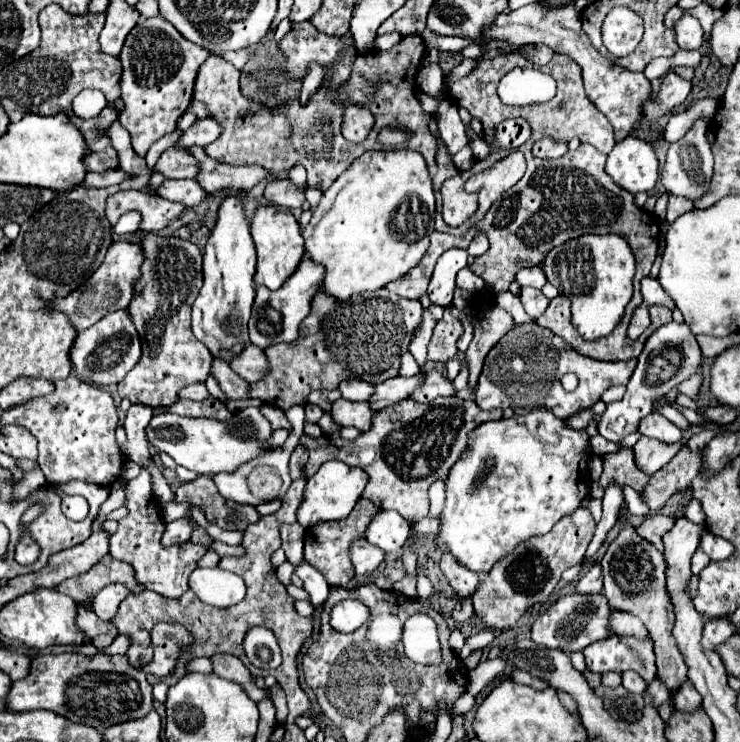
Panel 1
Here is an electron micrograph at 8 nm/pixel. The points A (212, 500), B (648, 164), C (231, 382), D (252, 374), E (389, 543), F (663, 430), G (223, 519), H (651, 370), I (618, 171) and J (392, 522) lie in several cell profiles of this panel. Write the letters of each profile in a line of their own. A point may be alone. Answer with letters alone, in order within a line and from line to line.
A G
B I
C
D
E J
F
H

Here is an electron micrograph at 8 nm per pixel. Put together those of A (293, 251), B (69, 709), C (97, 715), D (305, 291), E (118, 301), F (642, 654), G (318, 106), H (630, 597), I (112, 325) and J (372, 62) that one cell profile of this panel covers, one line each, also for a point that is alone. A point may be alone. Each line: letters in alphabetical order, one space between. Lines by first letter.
A
B C
D
E
F
G J
H
I

